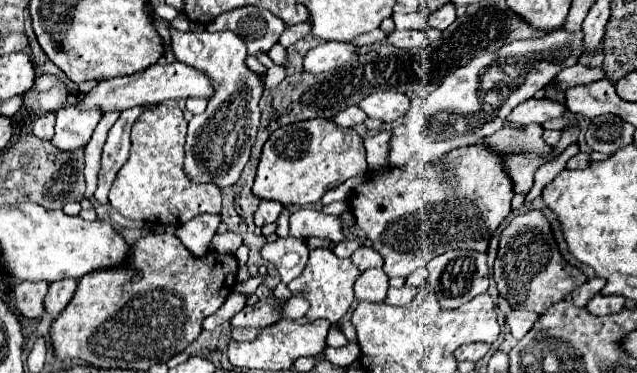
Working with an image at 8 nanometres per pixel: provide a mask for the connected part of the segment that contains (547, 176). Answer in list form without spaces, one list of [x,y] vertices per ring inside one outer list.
[[[569,145],[555,161],[549,161],[547,165],[541,165],[539,169],[537,169],[537,175],[535,175],[535,185],[533,185],[533,189],[527,193],[527,197],[525,197],[525,203],[533,203],[533,199],[537,199],[539,195],[541,195],[541,189],[559,173],[559,171],[563,171],[565,169],[565,163],[567,163],[567,159],[569,157],[573,157],[573,155],[577,155],[579,153],[579,145]]]

